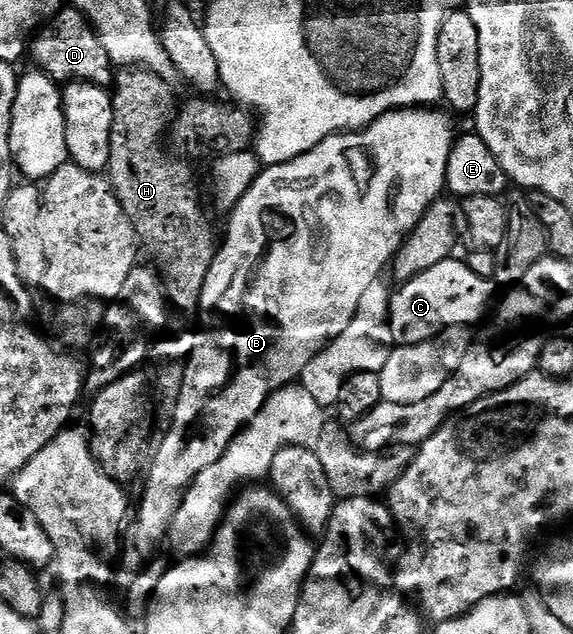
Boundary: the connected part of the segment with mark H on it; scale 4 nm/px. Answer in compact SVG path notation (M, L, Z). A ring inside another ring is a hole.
M142 65L121 69L115 75L110 90L114 124L106 177L134 228L139 245L148 249L155 269L163 277L171 309L195 315L210 264L216 259L218 234L208 223L189 163L166 149L166 135L178 109L172 89L173 83L162 80L162 76Z

